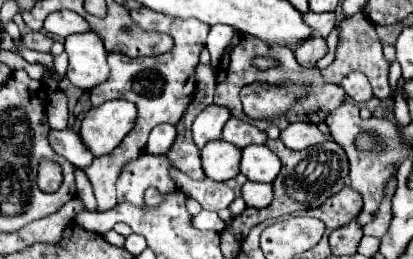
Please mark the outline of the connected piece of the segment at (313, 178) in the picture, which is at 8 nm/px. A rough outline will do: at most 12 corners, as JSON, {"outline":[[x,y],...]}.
{"outline":[[333,140],[287,150],[275,198],[225,226],[243,242],[267,218],[321,206],[345,186],[347,156]]}

